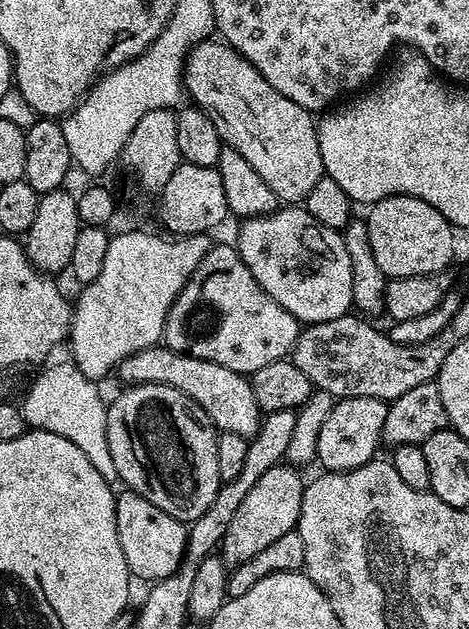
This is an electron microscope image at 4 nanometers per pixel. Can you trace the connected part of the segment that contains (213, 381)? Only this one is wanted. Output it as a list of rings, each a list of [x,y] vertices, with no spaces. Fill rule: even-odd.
[[[164,345],[148,347],[127,357],[117,366],[115,375],[125,385],[162,383],[179,389],[184,395],[191,397],[195,405],[205,410],[218,432],[239,433],[239,437],[250,440],[263,418],[261,407],[255,401],[253,384],[246,376],[235,369],[227,369],[227,365],[215,365],[215,361],[203,361],[199,357],[184,355]]]

